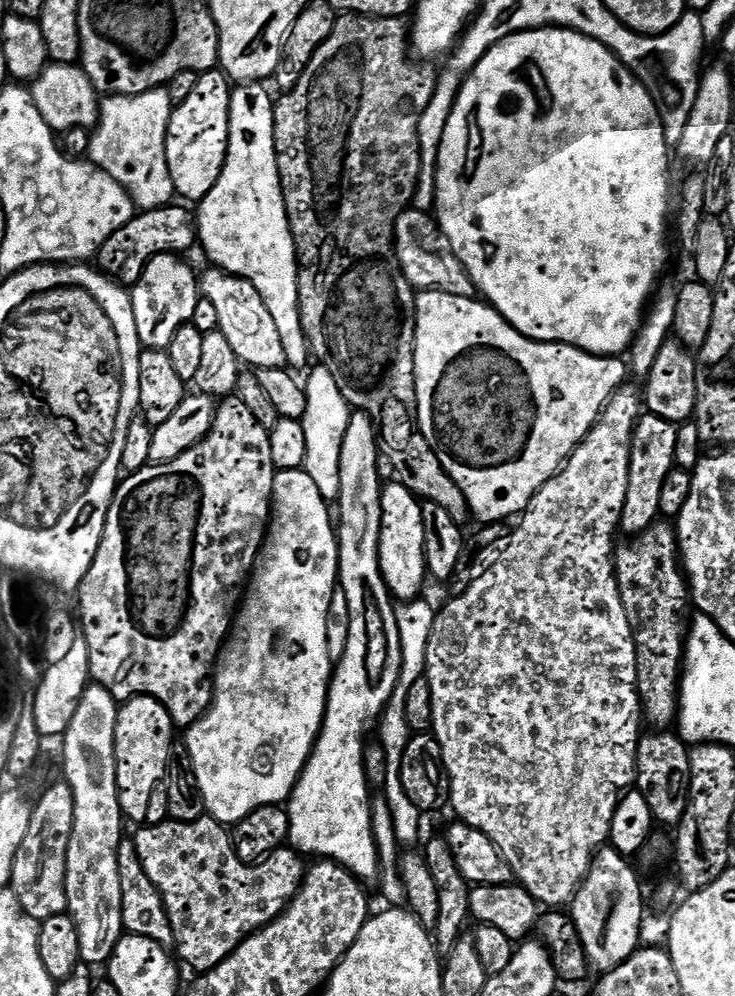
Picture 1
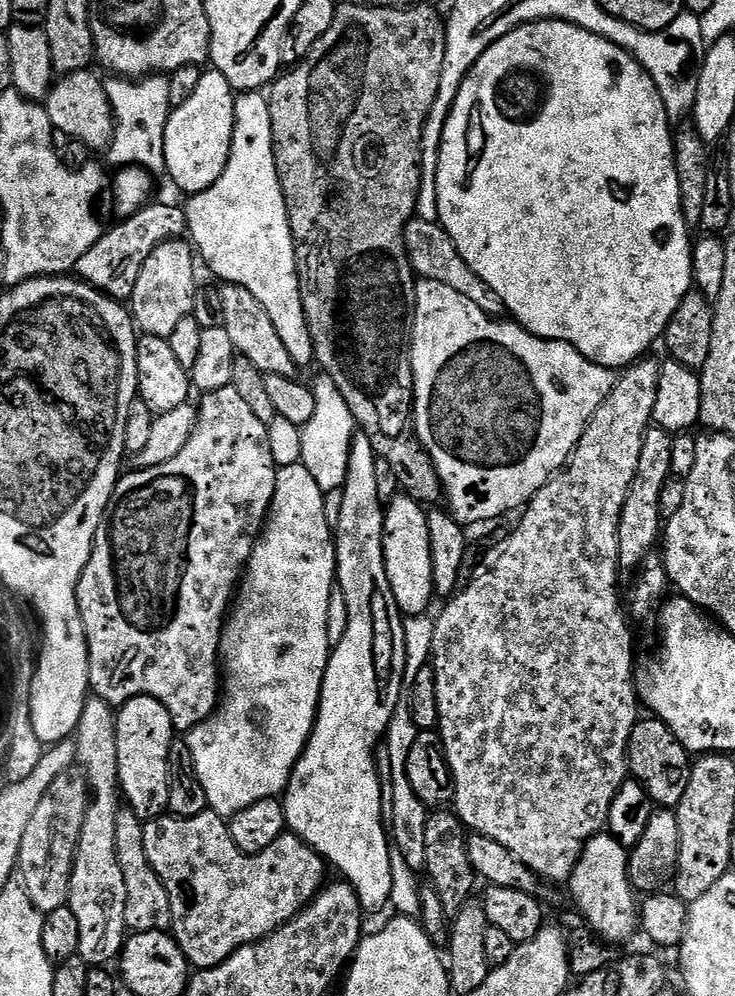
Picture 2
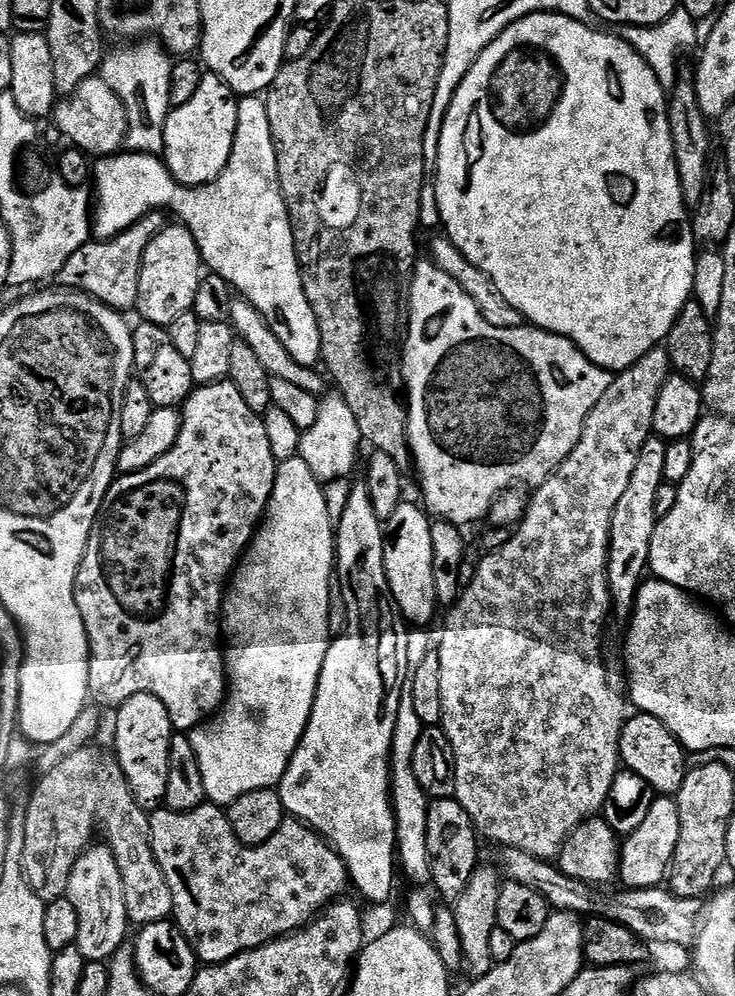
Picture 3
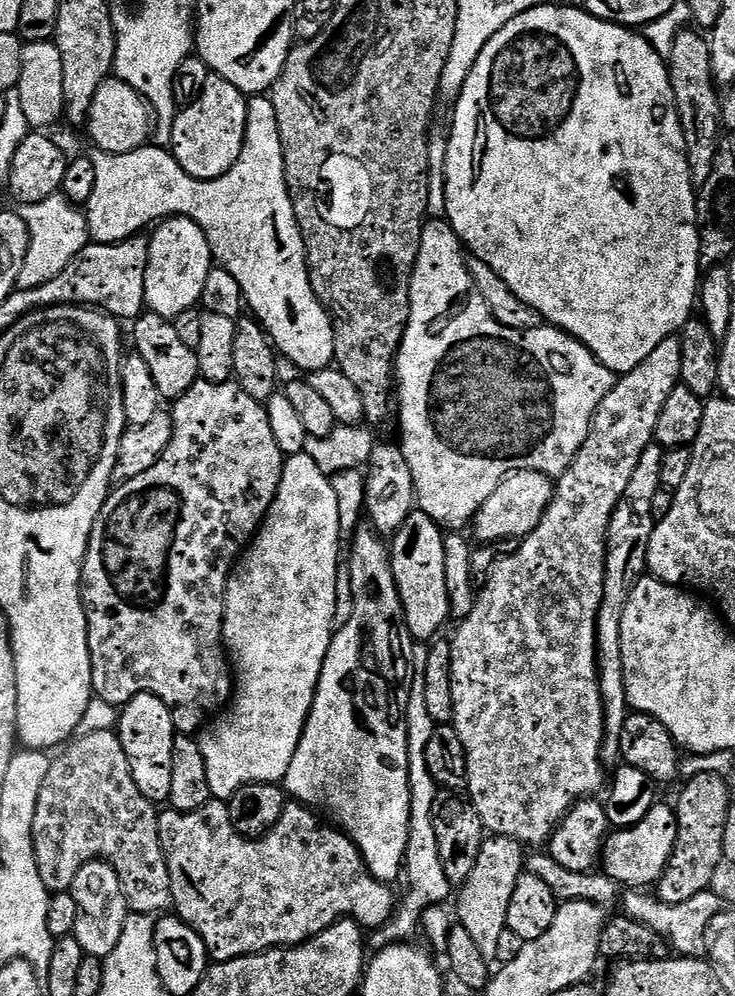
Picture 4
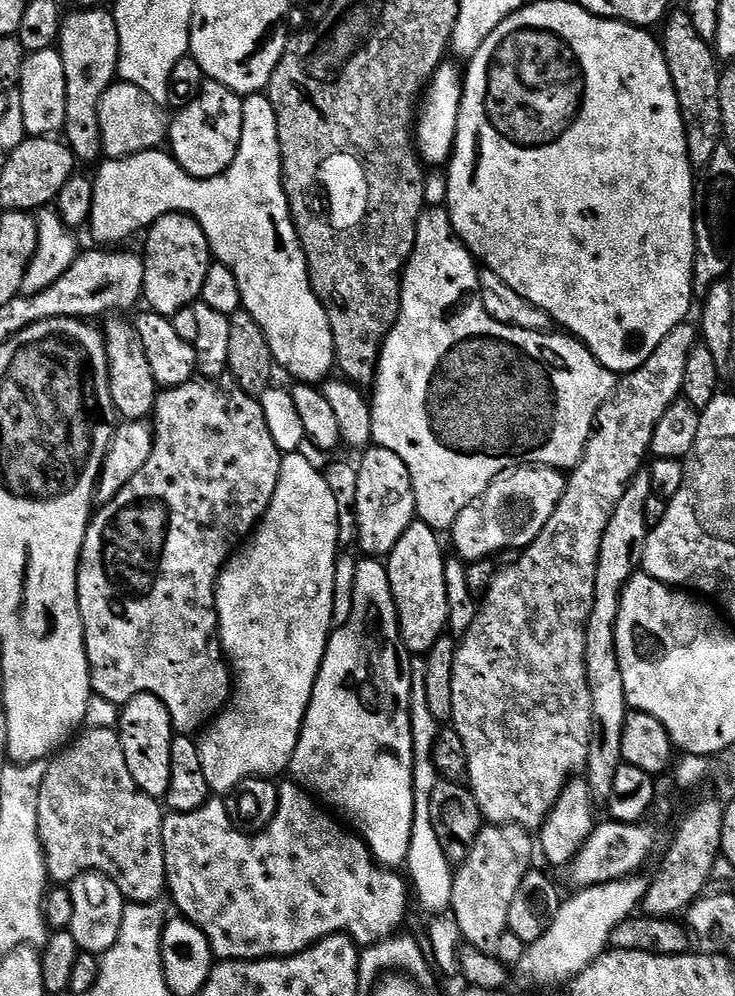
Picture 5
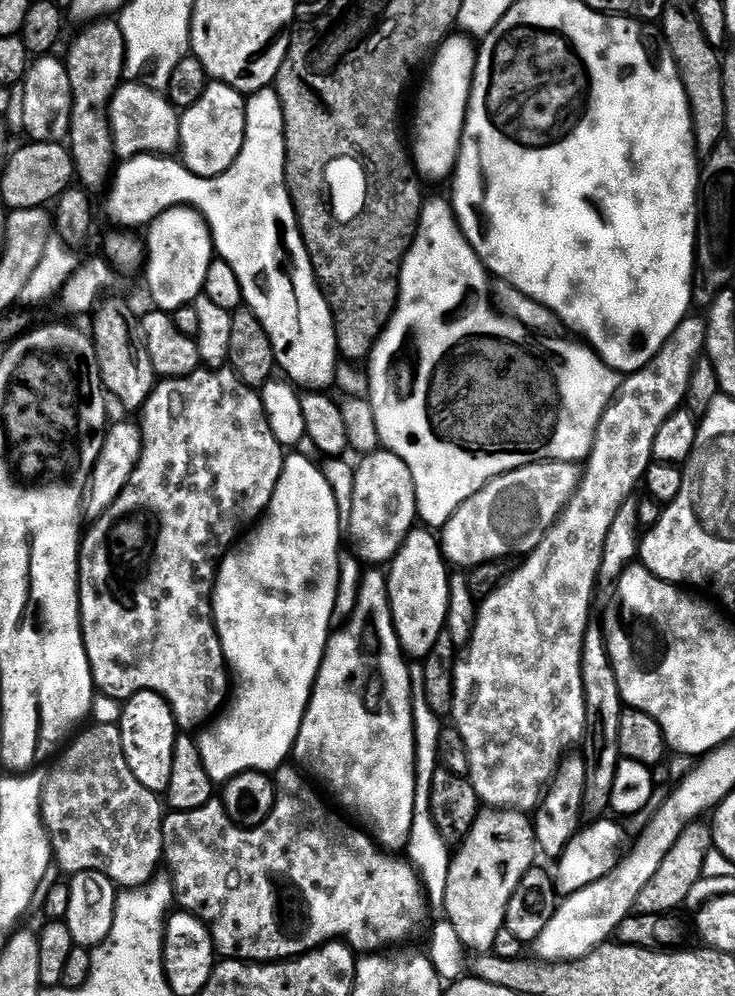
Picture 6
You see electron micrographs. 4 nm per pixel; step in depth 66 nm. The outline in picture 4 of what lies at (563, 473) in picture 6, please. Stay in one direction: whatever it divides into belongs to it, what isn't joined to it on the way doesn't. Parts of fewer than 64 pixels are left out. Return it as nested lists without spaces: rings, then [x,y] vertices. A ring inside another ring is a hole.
[[[514,472],[500,482],[498,490],[486,498],[486,502],[477,510],[476,518],[472,521],[471,531],[476,531],[476,536],[484,544],[494,544],[501,540],[519,541],[532,533],[534,526],[548,509],[552,501],[554,484],[549,477],[541,472]]]

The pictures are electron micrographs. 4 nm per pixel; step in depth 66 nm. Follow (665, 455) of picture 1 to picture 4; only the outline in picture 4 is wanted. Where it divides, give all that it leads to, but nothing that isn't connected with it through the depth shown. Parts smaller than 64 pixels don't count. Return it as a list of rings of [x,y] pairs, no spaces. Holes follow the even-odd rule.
[[[655,442],[642,450],[642,458],[638,458],[638,466],[634,466],[634,474],[622,493],[608,527],[602,606],[598,606],[596,619],[596,673],[604,707],[604,741],[600,747],[600,759],[608,766],[621,763],[622,726],[626,726],[630,715],[622,666],[622,614],[626,614],[626,602],[630,602],[634,586],[638,586],[638,582],[643,580],[648,572],[648,547],[652,531],[656,529],[656,521],[652,517],[654,496],[662,490],[660,479],[664,453],[665,449]]]

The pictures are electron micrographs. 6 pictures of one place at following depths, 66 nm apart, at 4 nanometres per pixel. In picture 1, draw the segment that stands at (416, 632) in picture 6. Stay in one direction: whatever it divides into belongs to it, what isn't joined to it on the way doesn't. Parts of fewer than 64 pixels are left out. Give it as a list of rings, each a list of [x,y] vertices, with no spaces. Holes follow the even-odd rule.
[[[395,482],[384,484],[382,526],[380,527],[380,569],[388,591],[397,601],[411,601],[421,595],[428,567],[424,557],[422,503],[406,486]]]

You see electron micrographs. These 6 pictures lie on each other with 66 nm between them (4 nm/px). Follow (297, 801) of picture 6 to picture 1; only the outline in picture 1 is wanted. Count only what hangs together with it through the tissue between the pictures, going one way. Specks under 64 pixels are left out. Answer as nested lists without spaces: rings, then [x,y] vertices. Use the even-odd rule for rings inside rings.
[[[169,818],[161,824],[137,827],[135,831],[138,858],[146,874],[150,874],[154,886],[160,891],[166,914],[170,918],[175,955],[181,961],[184,959],[196,974],[217,968],[240,945],[241,940],[253,936],[261,928],[277,920],[288,908],[288,903],[298,895],[300,885],[304,883],[306,864],[303,864],[305,861],[295,848],[283,846],[257,863],[248,863],[236,853],[229,829],[211,818],[194,822],[178,822]]]

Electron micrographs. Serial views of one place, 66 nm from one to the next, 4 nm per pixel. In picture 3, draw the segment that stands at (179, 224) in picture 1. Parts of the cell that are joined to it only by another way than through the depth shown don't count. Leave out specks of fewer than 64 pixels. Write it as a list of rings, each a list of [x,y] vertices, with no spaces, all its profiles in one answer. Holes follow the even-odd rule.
[[[163,211],[152,212],[113,240],[89,239],[87,244],[74,250],[74,254],[56,277],[56,282],[59,283],[57,285],[74,292],[85,292],[87,296],[93,296],[95,300],[118,313],[128,314],[128,311],[131,313],[138,298],[143,255],[146,254],[146,248],[154,241],[155,236],[169,224],[169,217]]]

